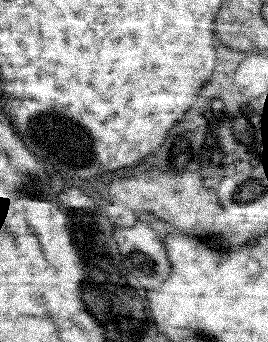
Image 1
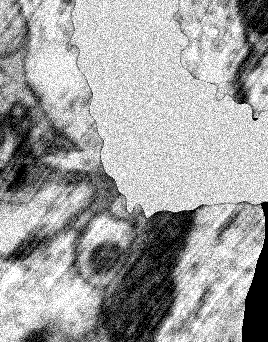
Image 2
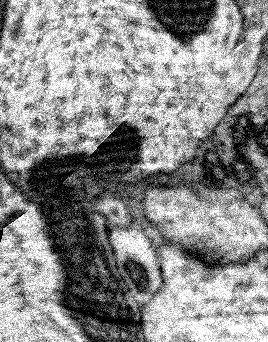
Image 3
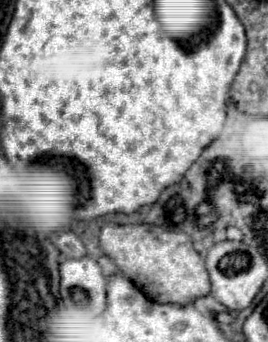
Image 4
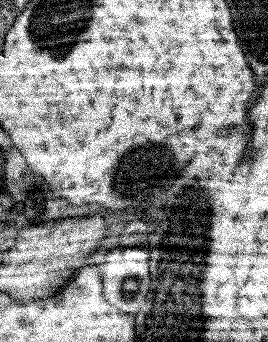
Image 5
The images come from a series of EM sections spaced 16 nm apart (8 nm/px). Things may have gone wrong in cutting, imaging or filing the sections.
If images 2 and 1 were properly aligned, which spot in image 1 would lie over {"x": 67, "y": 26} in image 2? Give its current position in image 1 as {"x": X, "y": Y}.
{"x": 166, "y": 21}

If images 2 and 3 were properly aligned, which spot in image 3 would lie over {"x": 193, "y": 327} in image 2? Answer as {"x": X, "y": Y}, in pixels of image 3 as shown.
{"x": 29, "y": 317}

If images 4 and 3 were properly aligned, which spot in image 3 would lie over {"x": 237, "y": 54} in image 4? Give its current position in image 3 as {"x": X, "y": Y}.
{"x": 234, "y": 33}

